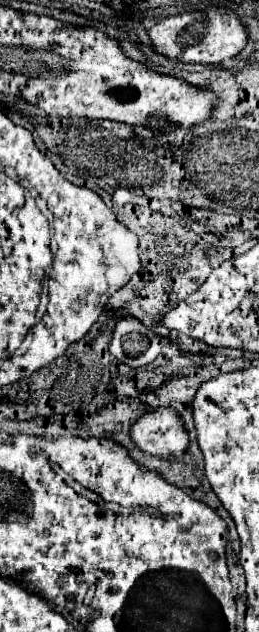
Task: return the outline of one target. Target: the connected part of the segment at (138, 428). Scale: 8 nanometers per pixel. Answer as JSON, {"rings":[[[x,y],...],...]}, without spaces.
{"rings":[[[158,407],[154,411],[146,411],[132,425],[130,439],[142,453],[156,455],[166,461],[184,459],[190,447],[184,419],[172,407]]]}

